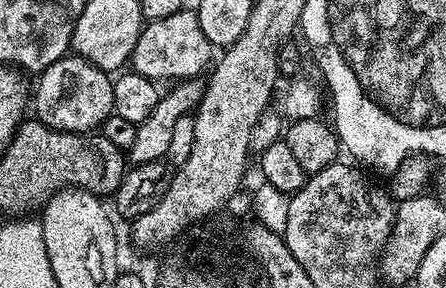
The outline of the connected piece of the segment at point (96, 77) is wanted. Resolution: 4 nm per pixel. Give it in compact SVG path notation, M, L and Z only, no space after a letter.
M66 56L55 60L40 71L38 78L37 95L31 98L31 106L37 109L36 121L72 134L88 134L113 113L113 78L85 58Z

